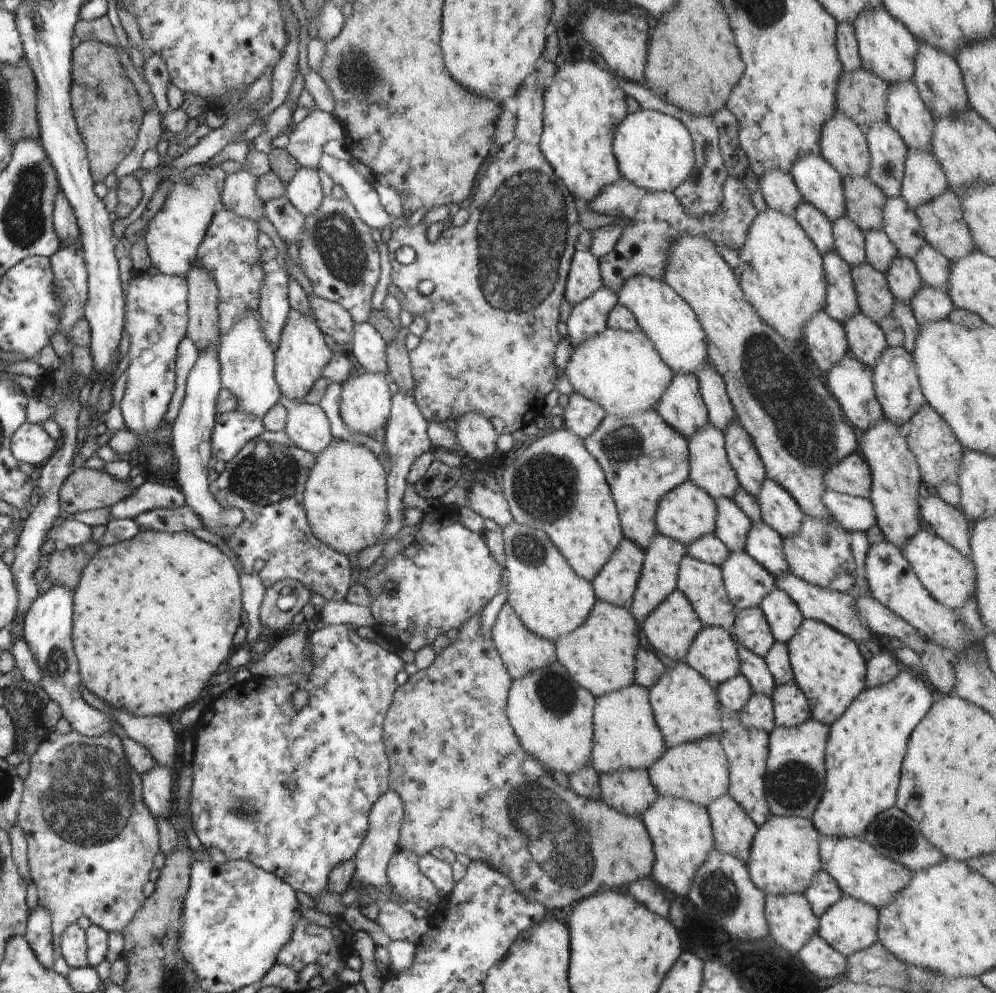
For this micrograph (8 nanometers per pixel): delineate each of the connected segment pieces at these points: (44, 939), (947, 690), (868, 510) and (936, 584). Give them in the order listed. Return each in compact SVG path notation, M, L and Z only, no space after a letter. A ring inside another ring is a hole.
M38 905L36 910L29 914L24 936L29 940L29 944L33 946L38 961L46 969L52 968L57 956L51 933L50 914Z
M924 638L925 648L919 654L919 658L926 674L926 680L930 686L945 695L952 694L951 689L955 684L955 677L950 658L940 645L928 638Z
M825 489L821 497L826 509L841 522L848 532L866 533L877 524L874 506L869 498L852 497Z
M925 525L907 541L901 552L920 583L936 603L955 610L963 606L974 593L977 573L970 558L961 556L956 549L941 540L933 530Z

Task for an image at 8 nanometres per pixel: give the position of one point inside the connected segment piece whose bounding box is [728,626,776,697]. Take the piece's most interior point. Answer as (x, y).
(752, 667)

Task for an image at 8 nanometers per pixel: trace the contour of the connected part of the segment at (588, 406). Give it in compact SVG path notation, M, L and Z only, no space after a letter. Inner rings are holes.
M573 392L569 397L564 409L563 427L585 440L605 419L605 409L580 394Z

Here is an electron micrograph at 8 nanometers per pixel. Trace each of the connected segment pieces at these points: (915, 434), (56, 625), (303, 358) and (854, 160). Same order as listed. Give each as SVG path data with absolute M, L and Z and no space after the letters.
M924 402L922 407L911 417L909 421L909 434L907 442L909 448L916 456L921 478L924 484L933 489L944 482L956 483L959 467L962 461L961 448L958 440L954 437L951 427Z
M53 585L46 594L39 594L29 605L28 613L24 614L22 639L33 651L40 666L42 672L40 687L44 691L45 699L53 700L60 706L62 717L70 723L72 731L86 737L100 737L113 732L112 722L104 712L87 704L79 692L78 686L82 681L80 662L77 660L73 641L74 593L64 585Z
M291 309L275 348L275 380L281 394L291 400L305 402L312 386L334 355L334 351L326 345L325 338L317 326L314 314L301 314Z
M836 110L822 126L819 154L840 177L869 175L870 158L864 132L852 118Z

